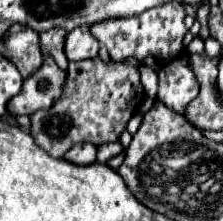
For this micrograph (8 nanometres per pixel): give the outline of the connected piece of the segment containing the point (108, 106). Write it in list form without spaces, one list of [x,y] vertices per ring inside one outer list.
[[[100,58],[70,62],[62,98],[50,110],[38,110],[34,116],[30,116],[32,138],[54,158],[62,158],[66,150],[78,142],[94,142],[96,146],[116,142],[144,100],[146,94],[136,78],[136,68],[114,62],[104,64]]]

